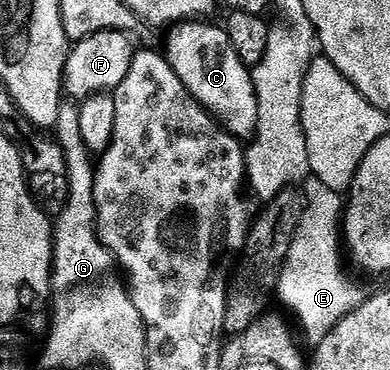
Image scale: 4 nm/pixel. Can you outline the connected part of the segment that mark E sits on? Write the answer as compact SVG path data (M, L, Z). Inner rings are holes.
M310 177L303 186L307 195L303 218L296 229L295 239L291 242L291 249L284 261L283 272L280 273L279 284L277 285L276 299L299 320L301 330L305 338L310 342L310 347L317 347L338 324L351 312L355 312L365 303L366 291L361 291L361 286L345 274L345 262L343 257L343 198L340 193L327 184L323 184L318 178Z

